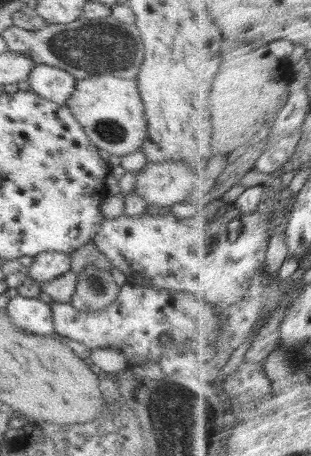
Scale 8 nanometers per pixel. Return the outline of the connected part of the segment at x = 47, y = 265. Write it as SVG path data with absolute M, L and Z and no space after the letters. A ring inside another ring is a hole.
M43 252L33 256L33 263L28 268L28 277L39 287L51 279L57 279L70 270L71 256L63 252Z

